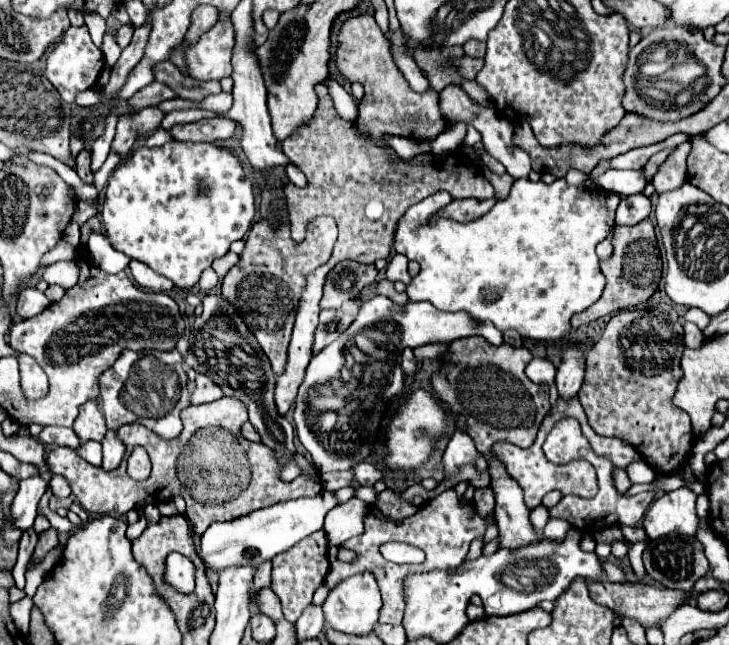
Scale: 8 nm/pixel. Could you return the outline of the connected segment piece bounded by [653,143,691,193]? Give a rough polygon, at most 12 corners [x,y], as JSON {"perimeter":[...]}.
{"perimeter":[[681,143],[657,169],[657,193],[687,181],[685,161],[691,143]]}

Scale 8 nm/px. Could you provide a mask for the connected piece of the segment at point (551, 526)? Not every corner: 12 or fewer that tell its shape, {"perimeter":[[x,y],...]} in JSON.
{"perimeter":[[553,519],[545,525],[545,537],[561,541],[569,523]]}

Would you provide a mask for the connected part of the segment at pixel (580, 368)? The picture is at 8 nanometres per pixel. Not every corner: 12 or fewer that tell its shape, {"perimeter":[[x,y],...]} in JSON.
{"perimeter":[[575,345],[561,355],[557,389],[577,395],[585,377],[585,355]]}

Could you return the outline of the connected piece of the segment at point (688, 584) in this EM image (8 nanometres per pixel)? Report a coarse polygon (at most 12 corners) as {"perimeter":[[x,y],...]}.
{"perimeter":[[695,537],[649,541],[645,571],[663,587],[693,589],[711,571]]}

